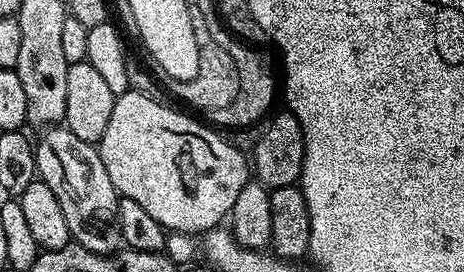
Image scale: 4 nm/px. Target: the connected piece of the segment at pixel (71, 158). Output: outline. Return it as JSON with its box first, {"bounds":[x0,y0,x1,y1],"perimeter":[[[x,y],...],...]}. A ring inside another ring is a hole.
{"bounds":[34,124,123,254],"perimeter":[[[62,124],[52,125],[39,134],[42,135],[34,142],[37,177],[48,184],[56,200],[60,200],[60,212],[64,212],[64,220],[68,220],[71,239],[97,254],[115,253],[123,245],[118,227],[120,195],[112,180],[108,180],[97,145],[80,140],[80,136],[72,136],[72,132]]]}

